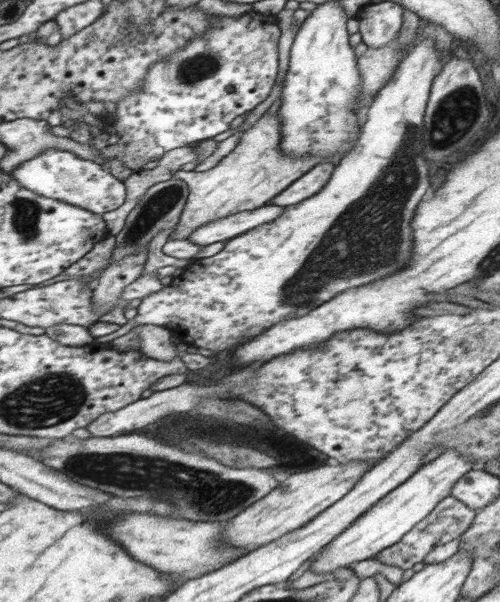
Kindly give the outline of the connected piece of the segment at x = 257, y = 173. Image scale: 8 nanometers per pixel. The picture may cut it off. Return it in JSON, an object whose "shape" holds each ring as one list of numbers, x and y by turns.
{"shape":[[279,112,265,113,241,136,235,149,215,168,207,172,177,171,173,177,186,183,189,196,170,240,186,240,201,225,261,207,295,180,318,166,319,159,282,154,279,147,281,139,282,120]]}

